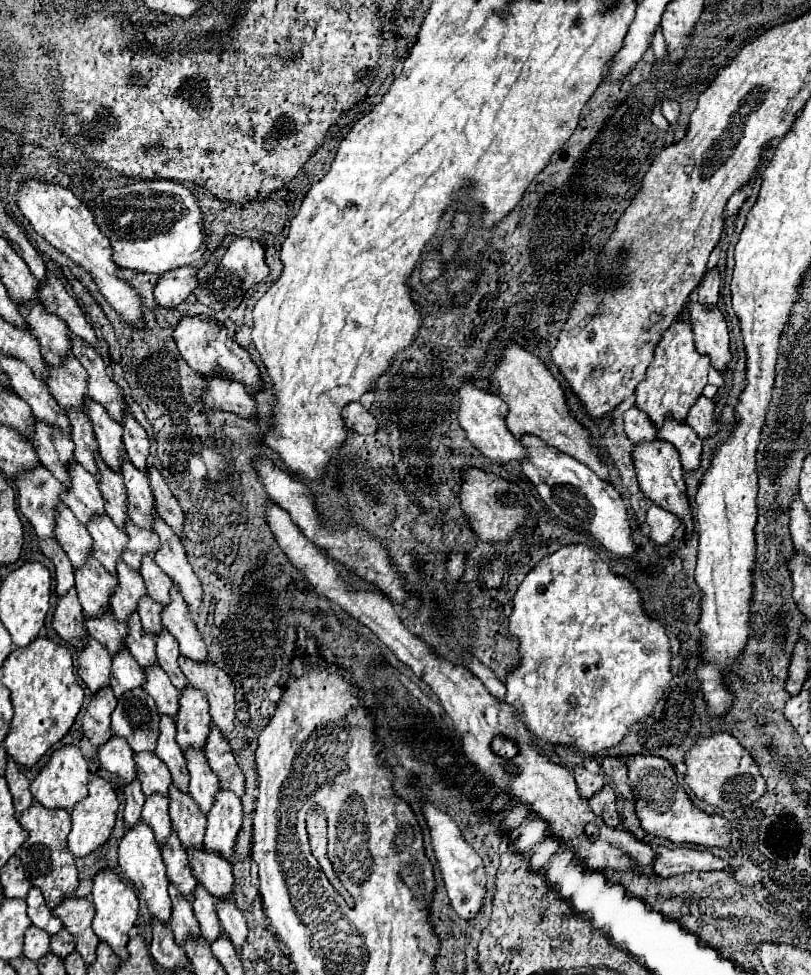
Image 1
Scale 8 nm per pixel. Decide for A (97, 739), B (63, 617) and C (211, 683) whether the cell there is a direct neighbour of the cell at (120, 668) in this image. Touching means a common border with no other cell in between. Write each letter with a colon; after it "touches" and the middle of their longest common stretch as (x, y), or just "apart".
A: touches (113, 692)
B: apart
C: apart

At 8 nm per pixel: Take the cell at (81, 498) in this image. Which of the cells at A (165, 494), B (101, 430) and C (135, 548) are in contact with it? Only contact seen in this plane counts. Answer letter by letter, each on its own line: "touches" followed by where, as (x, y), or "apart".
A: apart
B: apart
C: apart

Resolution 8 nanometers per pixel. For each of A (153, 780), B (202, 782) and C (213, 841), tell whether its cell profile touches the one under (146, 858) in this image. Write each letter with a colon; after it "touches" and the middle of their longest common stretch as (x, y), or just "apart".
A: apart
B: apart
C: apart

